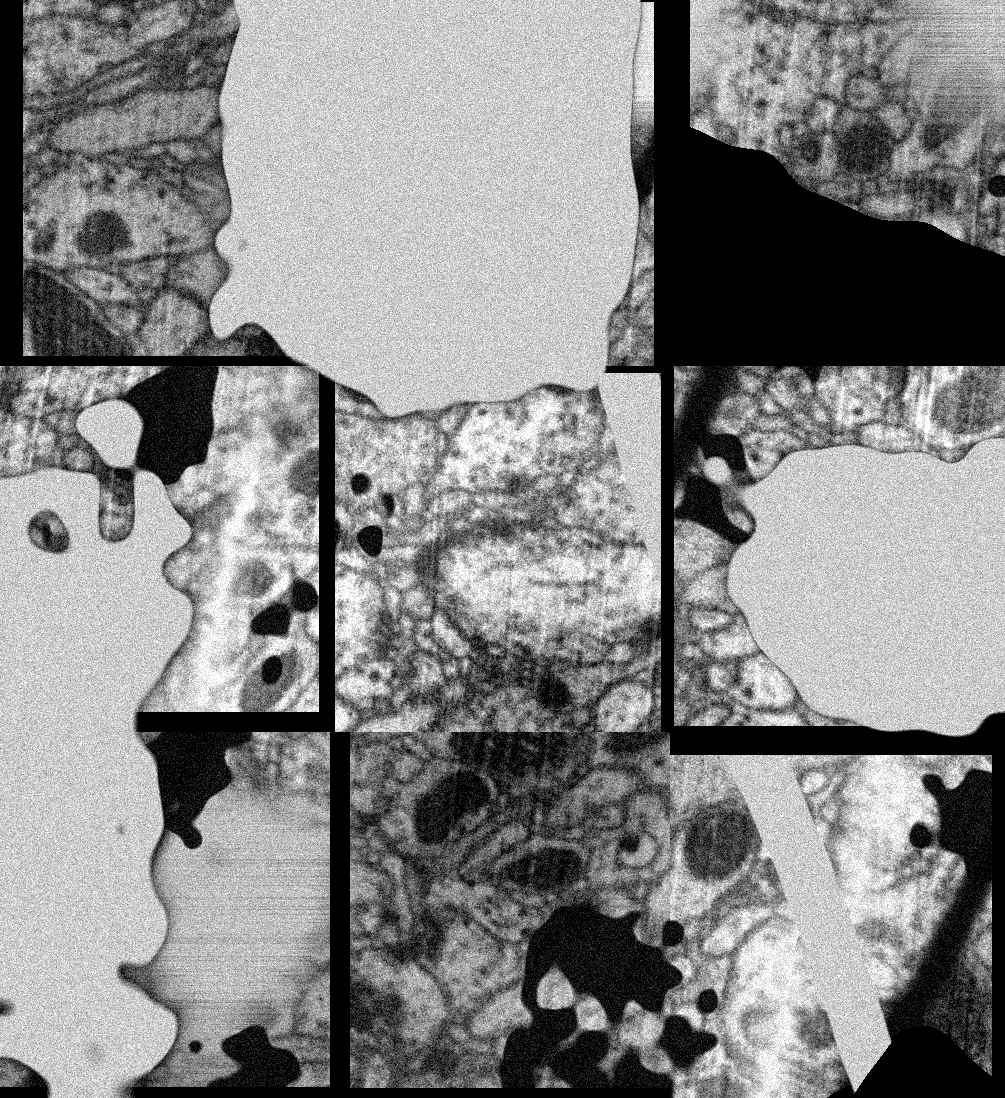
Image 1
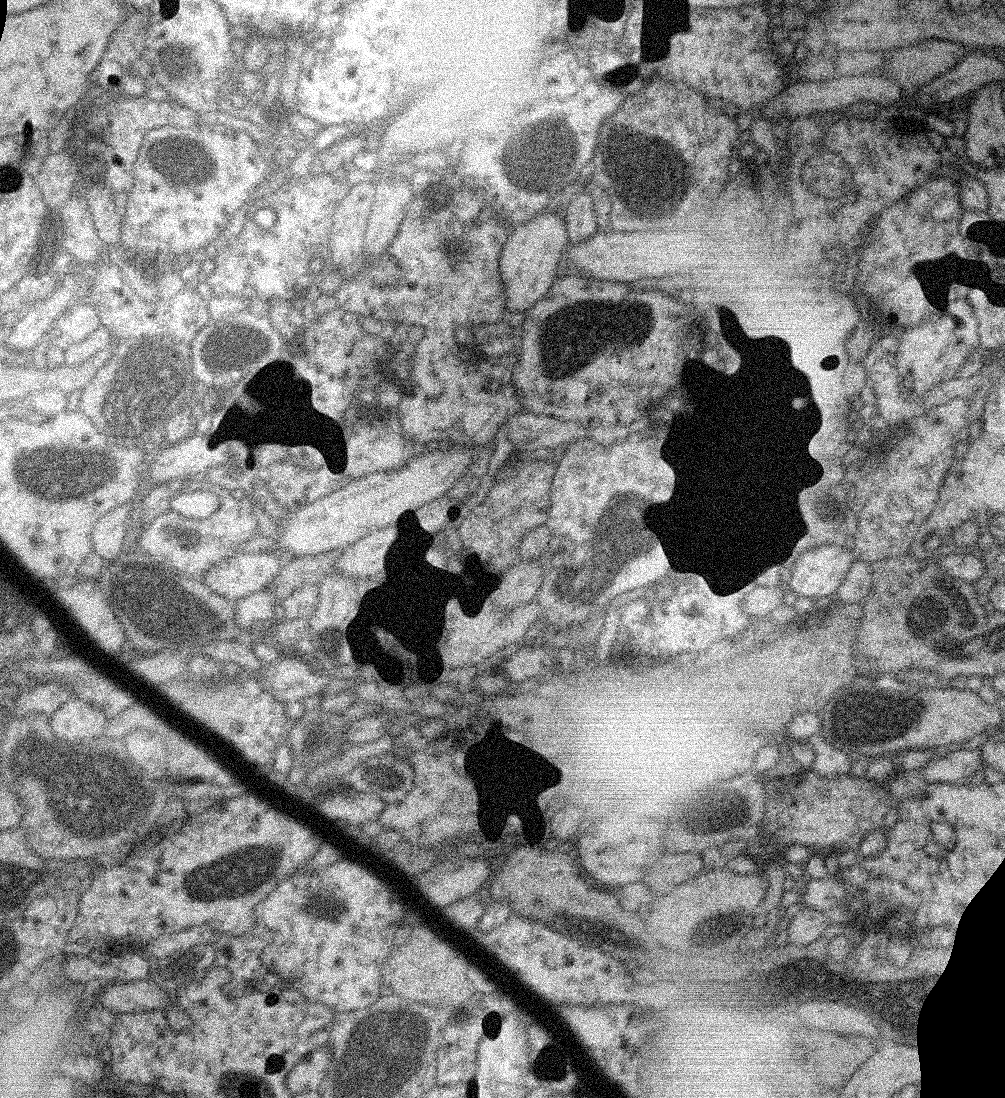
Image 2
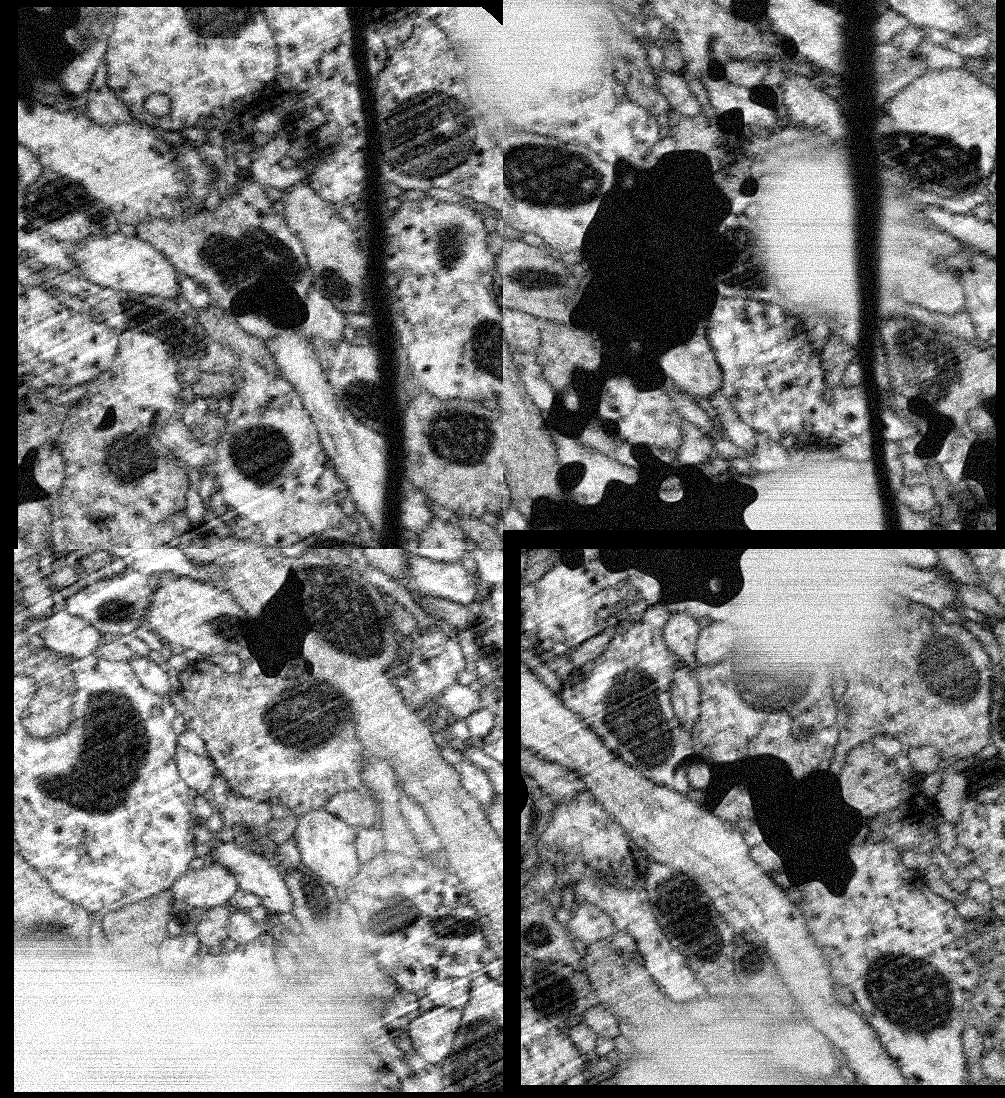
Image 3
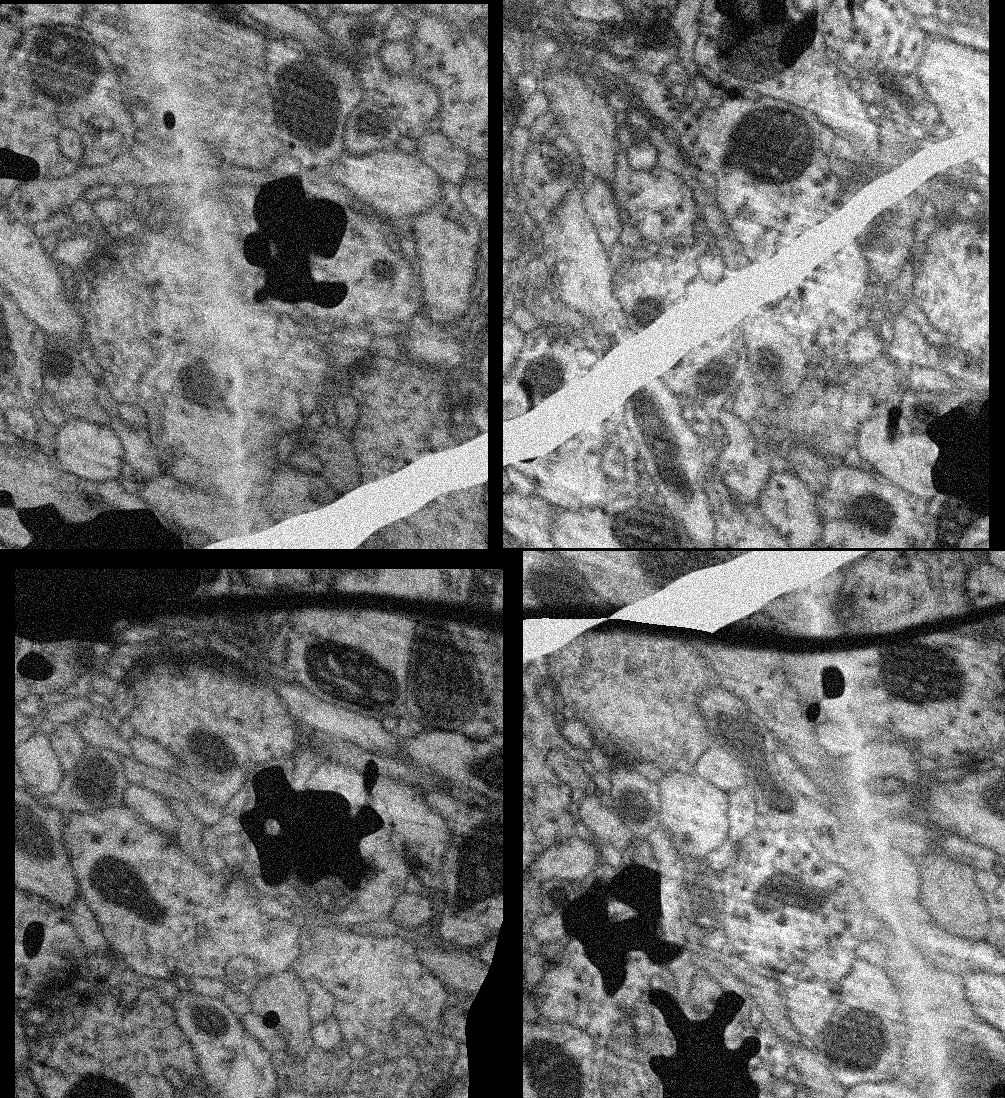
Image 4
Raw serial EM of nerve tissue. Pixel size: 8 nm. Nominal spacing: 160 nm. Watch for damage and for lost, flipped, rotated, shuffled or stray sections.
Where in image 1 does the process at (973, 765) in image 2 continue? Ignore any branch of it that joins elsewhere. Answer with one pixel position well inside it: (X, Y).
(722, 940)

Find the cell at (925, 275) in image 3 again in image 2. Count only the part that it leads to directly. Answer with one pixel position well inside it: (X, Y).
(74, 721)

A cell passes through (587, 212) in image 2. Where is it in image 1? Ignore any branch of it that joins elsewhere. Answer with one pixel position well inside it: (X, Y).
(103, 285)

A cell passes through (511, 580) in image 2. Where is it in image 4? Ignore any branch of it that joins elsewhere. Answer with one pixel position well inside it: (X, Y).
(340, 469)

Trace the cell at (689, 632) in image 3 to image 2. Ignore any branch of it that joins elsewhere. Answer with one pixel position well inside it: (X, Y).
(987, 139)

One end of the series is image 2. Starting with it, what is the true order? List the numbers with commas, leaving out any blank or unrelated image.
2, 1, 4, 3

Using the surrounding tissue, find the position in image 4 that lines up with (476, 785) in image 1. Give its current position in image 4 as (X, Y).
(723, 377)

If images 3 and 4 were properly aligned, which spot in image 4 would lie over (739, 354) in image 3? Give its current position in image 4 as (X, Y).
(110, 880)

